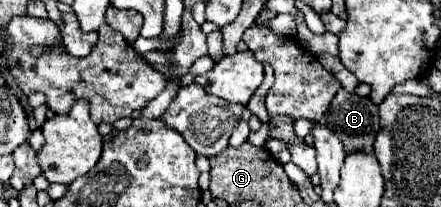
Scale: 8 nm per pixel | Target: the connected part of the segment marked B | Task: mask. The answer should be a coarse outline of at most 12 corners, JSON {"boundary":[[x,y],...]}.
{"boundary":[[339,89],[327,121],[347,153],[373,151],[379,111]]}

